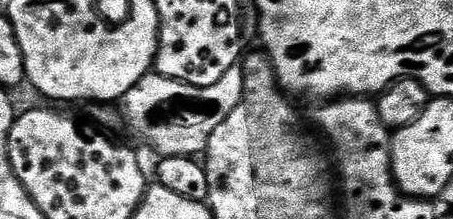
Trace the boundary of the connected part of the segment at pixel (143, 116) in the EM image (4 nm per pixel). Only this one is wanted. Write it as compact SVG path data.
M240 67L227 70L213 86L191 86L178 80L168 80L156 74L143 77L123 97L123 120L133 127L137 136L142 136L162 156L191 156L204 153L211 134L219 122L239 106L245 94L245 73Z

